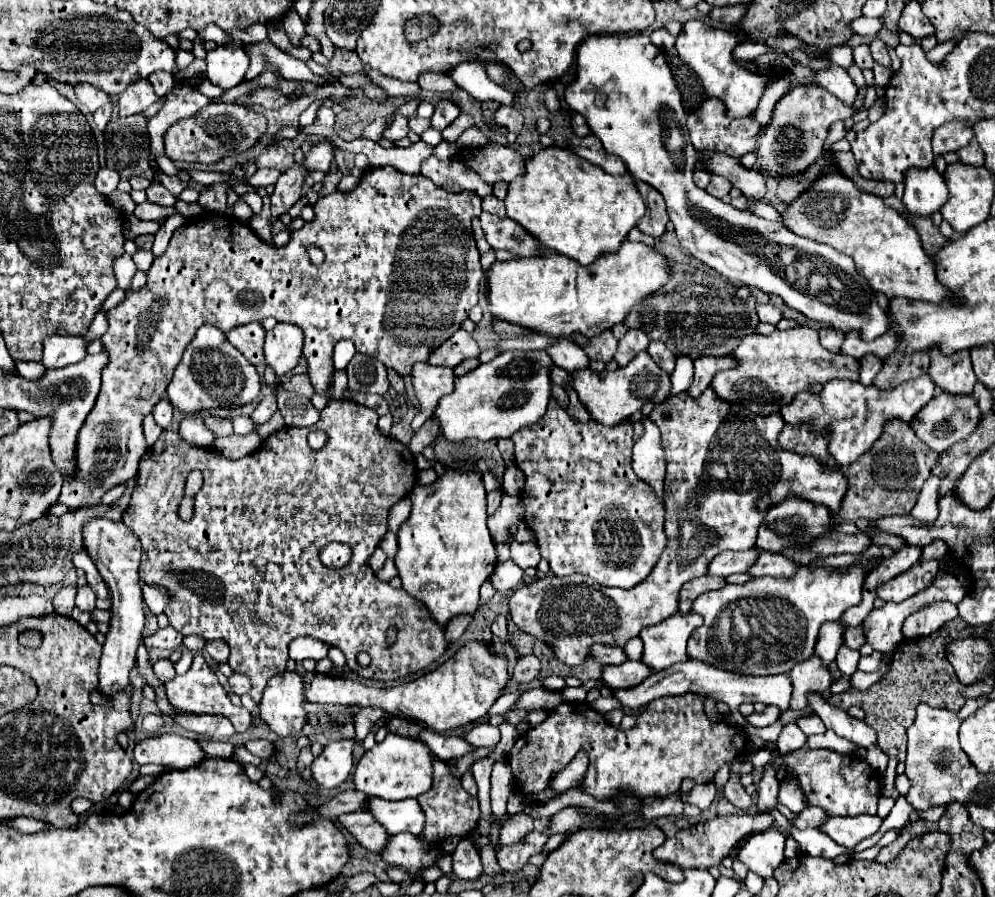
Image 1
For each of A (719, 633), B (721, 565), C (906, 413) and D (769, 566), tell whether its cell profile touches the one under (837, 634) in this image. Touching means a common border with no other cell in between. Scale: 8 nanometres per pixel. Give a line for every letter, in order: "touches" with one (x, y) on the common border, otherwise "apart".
A: touches (819, 630)
B: apart
C: apart
D: apart

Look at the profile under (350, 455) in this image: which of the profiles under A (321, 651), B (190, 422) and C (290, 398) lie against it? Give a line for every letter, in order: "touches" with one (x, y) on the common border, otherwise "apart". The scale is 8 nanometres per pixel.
A: touches (306, 636)
B: touches (191, 443)
C: touches (305, 426)

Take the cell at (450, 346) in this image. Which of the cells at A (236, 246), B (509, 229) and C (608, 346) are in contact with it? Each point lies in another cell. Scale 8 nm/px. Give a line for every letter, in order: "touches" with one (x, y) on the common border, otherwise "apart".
A: touches (442, 343)
B: apart
C: apart

